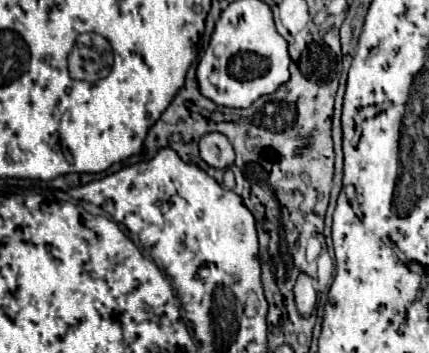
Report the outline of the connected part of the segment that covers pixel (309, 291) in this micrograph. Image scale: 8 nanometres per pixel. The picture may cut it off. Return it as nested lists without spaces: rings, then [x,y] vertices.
[[[299,274],[297,282],[295,282],[295,288],[293,288],[293,294],[295,294],[295,304],[297,304],[299,314],[309,316],[315,308],[317,292],[315,292],[313,280],[307,274]]]

